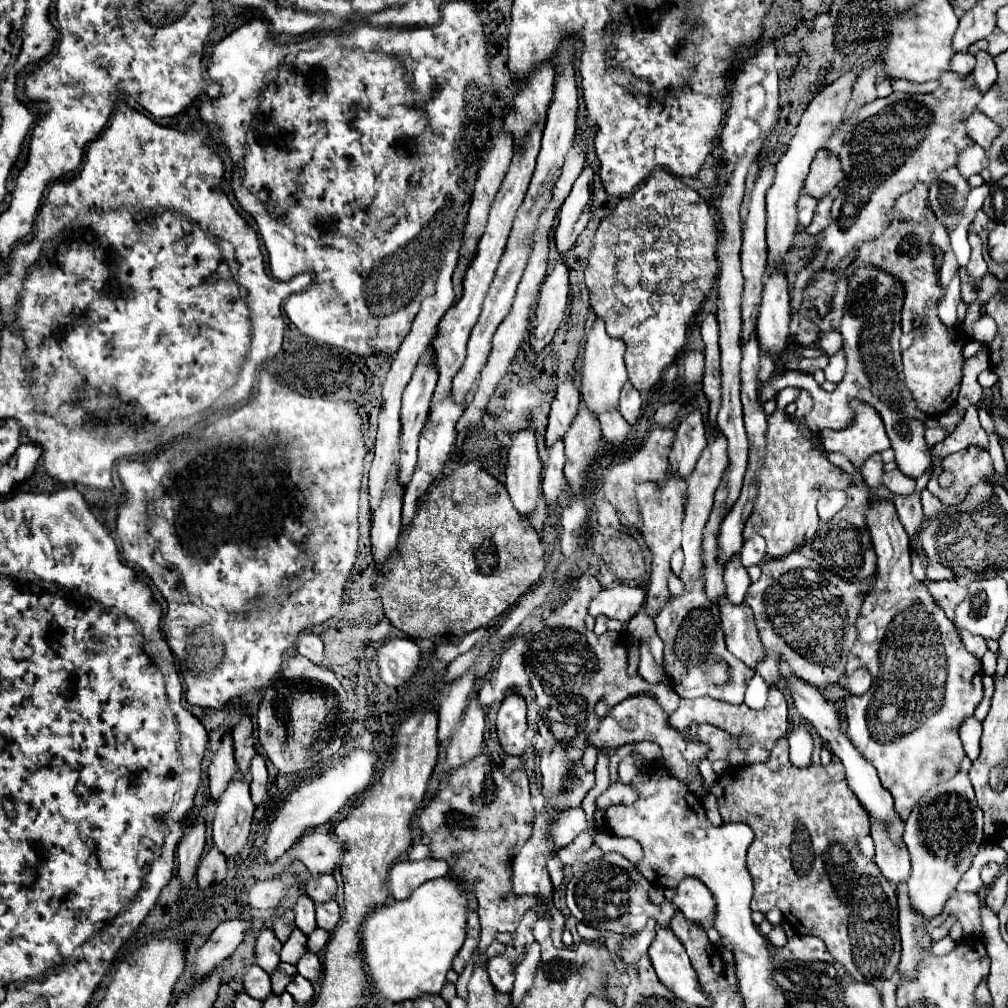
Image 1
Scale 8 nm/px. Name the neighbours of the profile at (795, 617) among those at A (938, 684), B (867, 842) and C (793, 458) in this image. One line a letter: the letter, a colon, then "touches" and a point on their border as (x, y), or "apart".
A: touches (855, 626)
B: apart
C: touches (783, 555)

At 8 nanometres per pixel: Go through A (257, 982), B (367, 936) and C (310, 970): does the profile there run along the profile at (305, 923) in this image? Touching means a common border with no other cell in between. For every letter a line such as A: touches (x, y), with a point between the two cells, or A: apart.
A: apart
B: apart
C: apart

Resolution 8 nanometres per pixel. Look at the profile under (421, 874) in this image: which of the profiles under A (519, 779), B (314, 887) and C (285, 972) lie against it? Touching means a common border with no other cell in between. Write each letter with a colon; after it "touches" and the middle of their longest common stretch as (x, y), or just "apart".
A: touches (444, 861)
B: apart
C: apart

